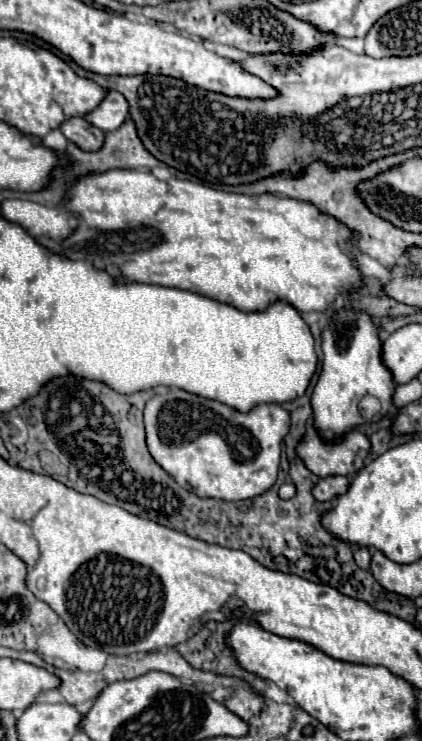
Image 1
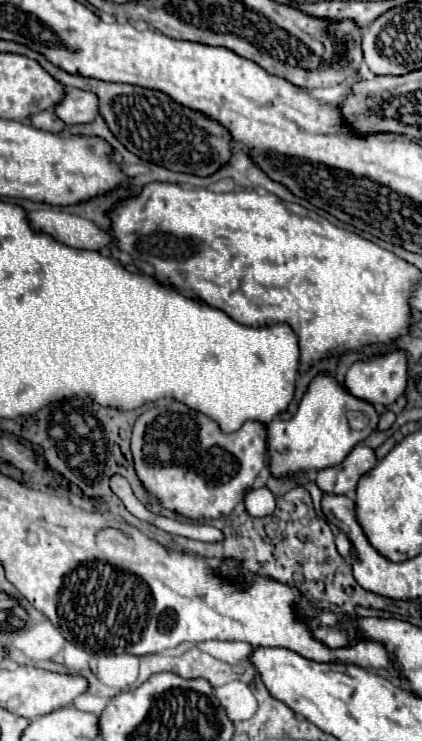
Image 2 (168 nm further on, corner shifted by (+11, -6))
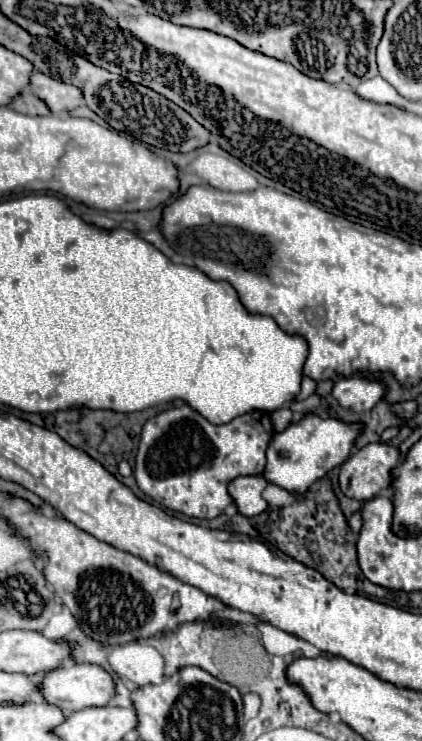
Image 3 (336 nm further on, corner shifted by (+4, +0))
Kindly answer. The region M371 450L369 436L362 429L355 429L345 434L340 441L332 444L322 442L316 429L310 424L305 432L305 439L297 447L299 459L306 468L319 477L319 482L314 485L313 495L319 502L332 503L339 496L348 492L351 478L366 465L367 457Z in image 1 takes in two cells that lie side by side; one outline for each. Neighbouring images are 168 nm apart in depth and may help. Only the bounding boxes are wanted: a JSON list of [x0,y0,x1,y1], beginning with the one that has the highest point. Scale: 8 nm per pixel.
[[297,424,371,478],[313,476,351,503]]

